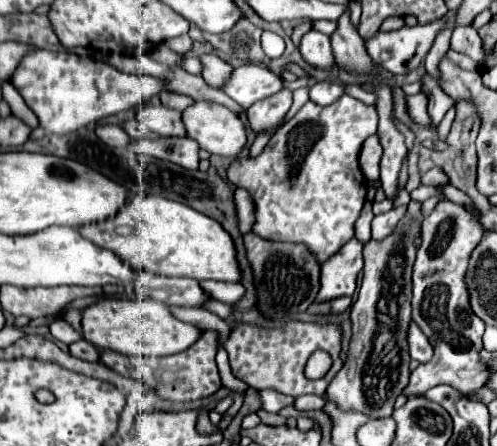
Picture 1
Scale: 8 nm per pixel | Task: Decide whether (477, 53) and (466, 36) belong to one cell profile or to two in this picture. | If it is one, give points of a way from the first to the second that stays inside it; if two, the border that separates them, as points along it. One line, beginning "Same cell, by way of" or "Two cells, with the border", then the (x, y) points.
Same cell, by way of (476, 41)

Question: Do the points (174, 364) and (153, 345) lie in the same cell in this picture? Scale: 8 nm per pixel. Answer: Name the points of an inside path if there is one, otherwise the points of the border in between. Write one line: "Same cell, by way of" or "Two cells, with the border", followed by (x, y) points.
Two cells, with the border (118, 352), (125, 355), (134, 355), (142, 358), (164, 357)

